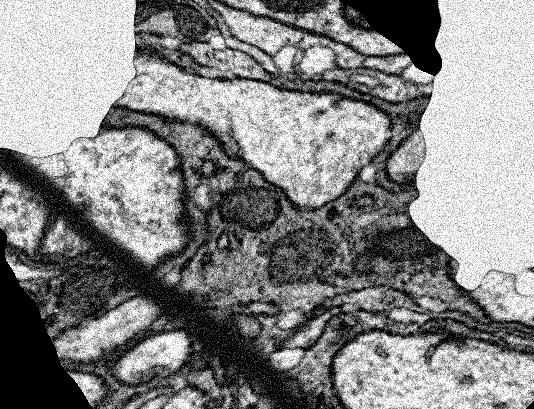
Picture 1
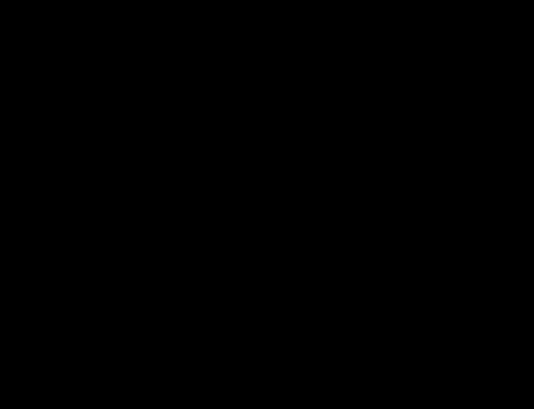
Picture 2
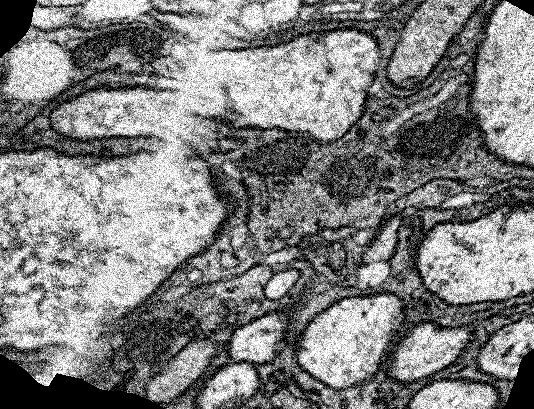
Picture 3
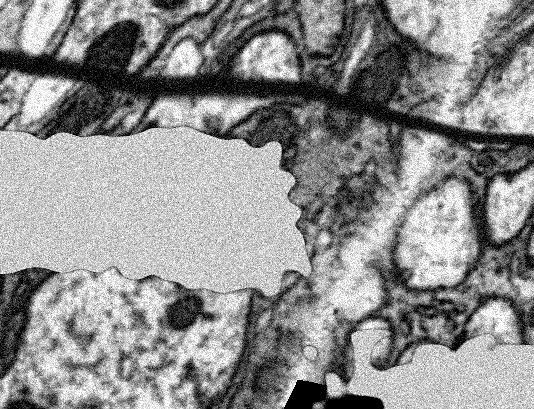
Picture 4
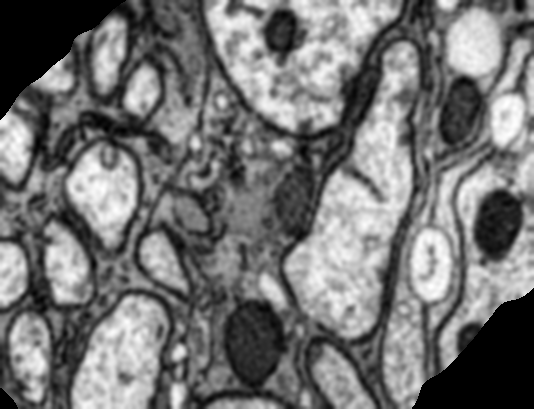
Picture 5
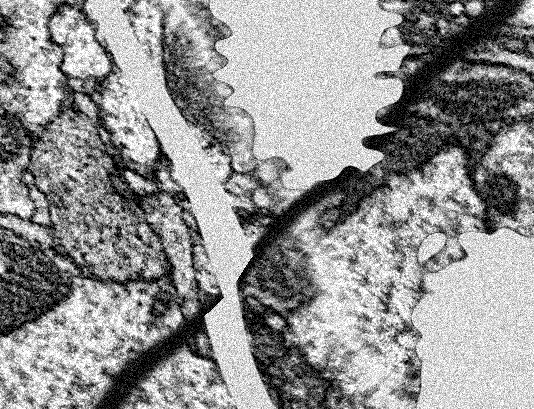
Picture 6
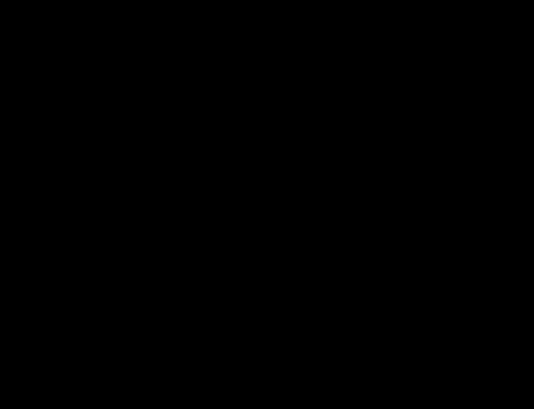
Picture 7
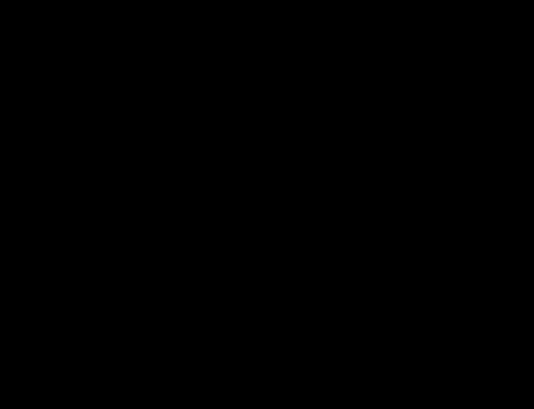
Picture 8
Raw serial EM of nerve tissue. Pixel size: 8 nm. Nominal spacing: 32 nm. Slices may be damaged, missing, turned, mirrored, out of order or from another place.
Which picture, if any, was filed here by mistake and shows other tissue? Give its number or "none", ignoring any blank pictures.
6

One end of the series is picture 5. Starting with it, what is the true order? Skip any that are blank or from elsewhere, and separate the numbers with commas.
5, 4, 3, 1

